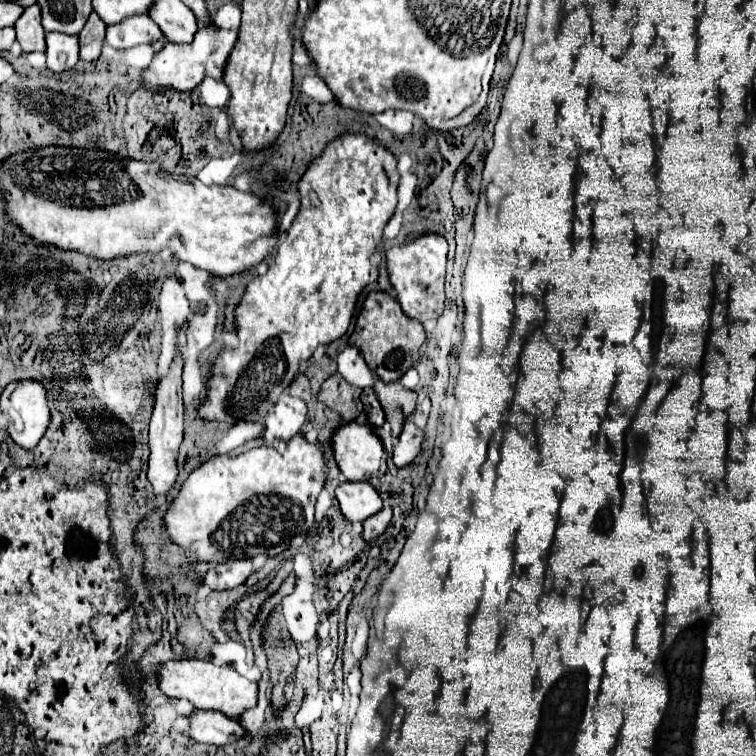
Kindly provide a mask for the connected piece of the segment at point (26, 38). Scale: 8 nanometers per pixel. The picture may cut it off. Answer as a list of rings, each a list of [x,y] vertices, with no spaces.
[[[31,5],[15,23],[17,41],[23,51],[45,51],[45,29],[41,25],[41,7]]]

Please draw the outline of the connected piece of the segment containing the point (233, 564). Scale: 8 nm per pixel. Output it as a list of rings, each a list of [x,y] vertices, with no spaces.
[[[243,559],[241,561],[227,561],[227,563],[221,563],[221,565],[209,569],[201,577],[199,587],[207,587],[211,591],[229,591],[229,589],[235,589],[241,583],[245,583],[243,573],[245,573],[245,579],[253,573],[253,567],[249,561],[243,561]]]

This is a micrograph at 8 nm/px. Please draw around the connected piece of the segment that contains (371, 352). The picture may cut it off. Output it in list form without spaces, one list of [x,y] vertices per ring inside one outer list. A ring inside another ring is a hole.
[[[371,291],[365,297],[363,309],[357,317],[357,329],[349,337],[349,343],[361,351],[371,373],[385,383],[397,381],[415,363],[415,355],[423,341],[423,325],[417,319],[405,317],[401,305],[385,291]]]

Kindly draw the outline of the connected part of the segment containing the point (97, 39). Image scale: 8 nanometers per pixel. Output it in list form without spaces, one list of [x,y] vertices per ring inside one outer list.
[[[91,13],[87,25],[79,33],[79,45],[81,45],[81,59],[83,61],[99,59],[101,47],[105,43],[105,31],[107,31],[107,25],[95,13]]]

